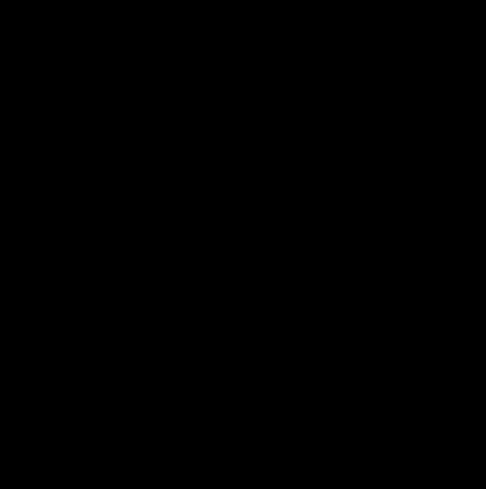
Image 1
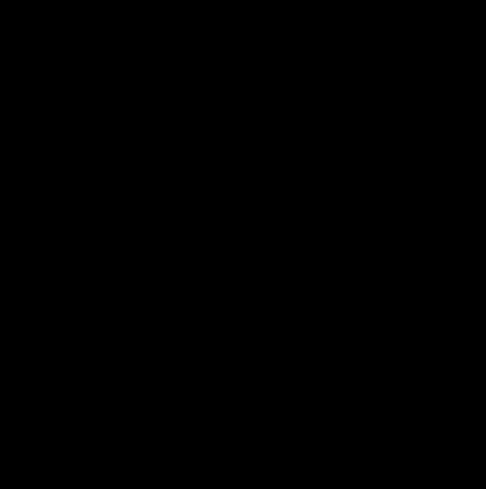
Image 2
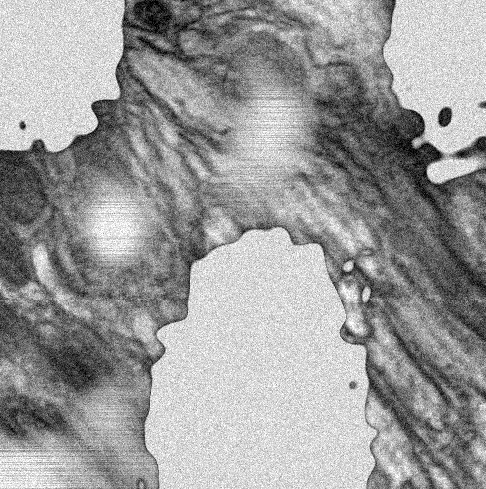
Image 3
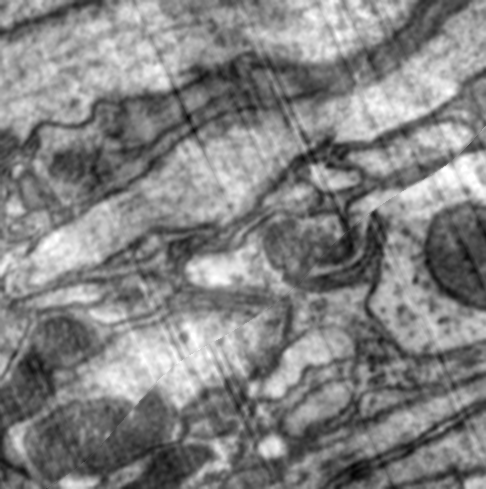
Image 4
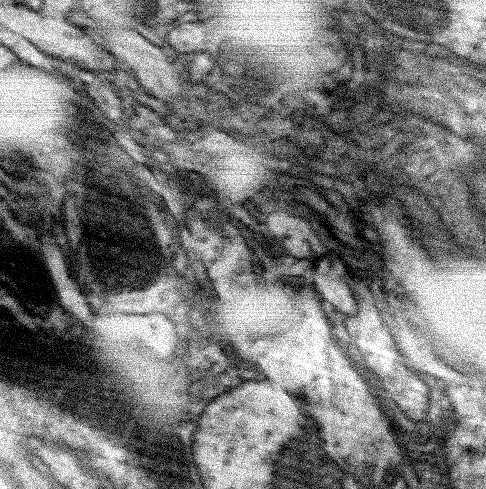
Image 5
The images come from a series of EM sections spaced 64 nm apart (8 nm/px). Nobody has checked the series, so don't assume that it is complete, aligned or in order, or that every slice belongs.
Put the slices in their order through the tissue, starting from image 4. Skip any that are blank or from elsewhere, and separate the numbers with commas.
4, 3, 5

